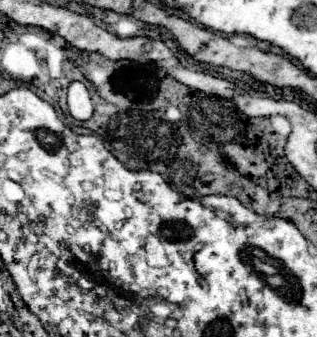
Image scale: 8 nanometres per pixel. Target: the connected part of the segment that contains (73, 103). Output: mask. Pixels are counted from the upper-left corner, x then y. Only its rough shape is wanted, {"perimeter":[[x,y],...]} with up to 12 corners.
{"perimeter":[[82,82],[68,86],[68,112],[76,120],[92,116],[90,94]]}

